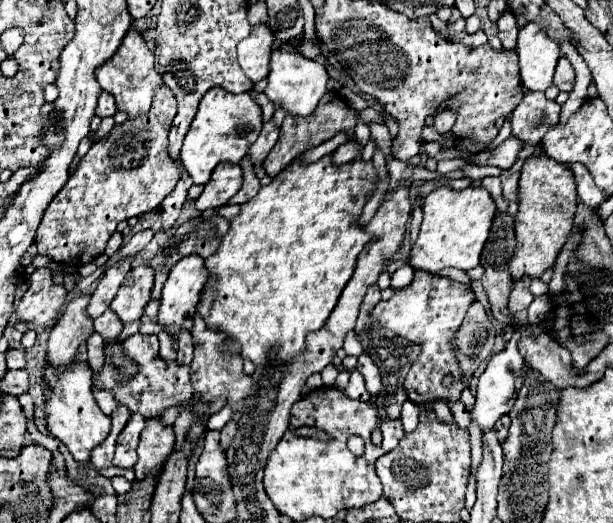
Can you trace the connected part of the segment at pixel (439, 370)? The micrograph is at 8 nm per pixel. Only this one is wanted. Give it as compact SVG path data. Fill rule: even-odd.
M416 272L414 280L406 286L394 292L390 300L380 300L376 308L370 312L372 318L380 320L380 324L394 334L402 338L418 338L418 344L422 346L422 352L418 356L418 362L412 364L406 380L404 390L408 394L408 400L414 404L428 404L436 400L448 400L454 402L460 398L460 392L464 388L460 364L456 360L456 346L454 336L474 300L474 292L456 280L434 276L428 272ZM444 374L454 376L454 384L450 388L442 386Z

